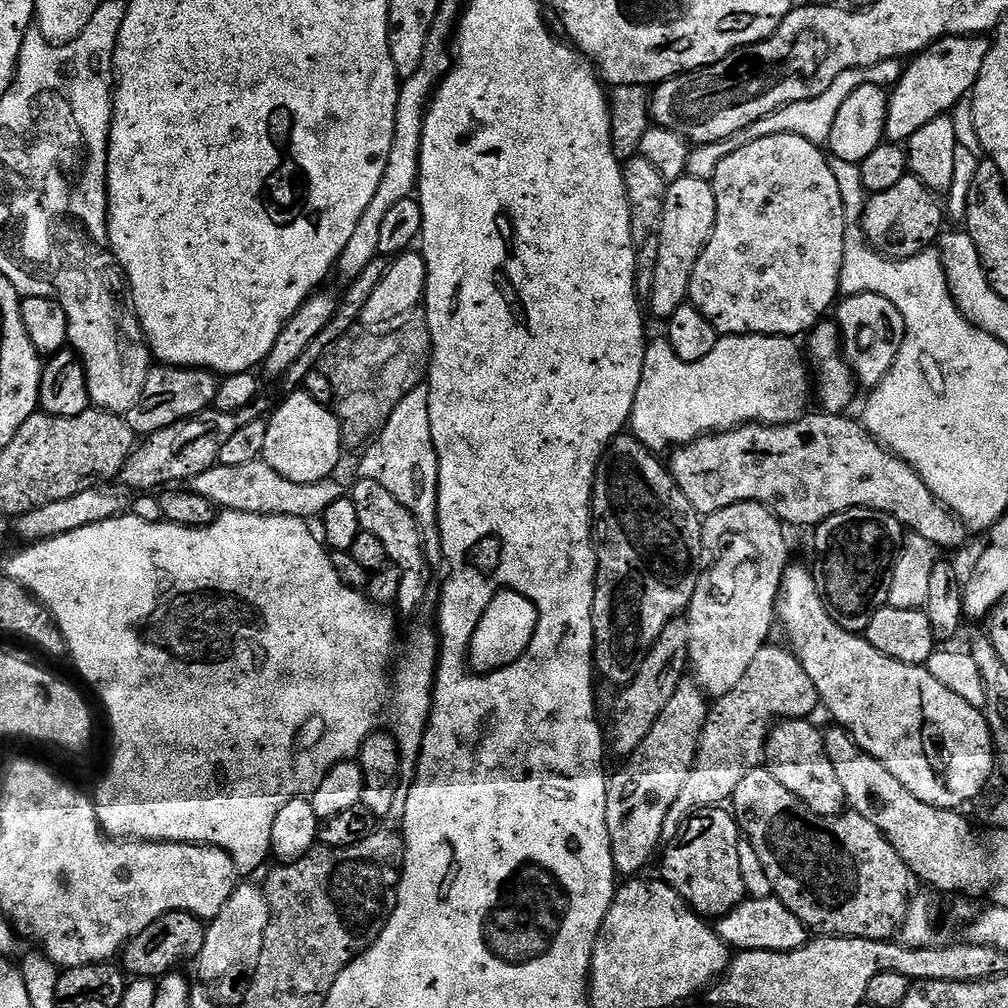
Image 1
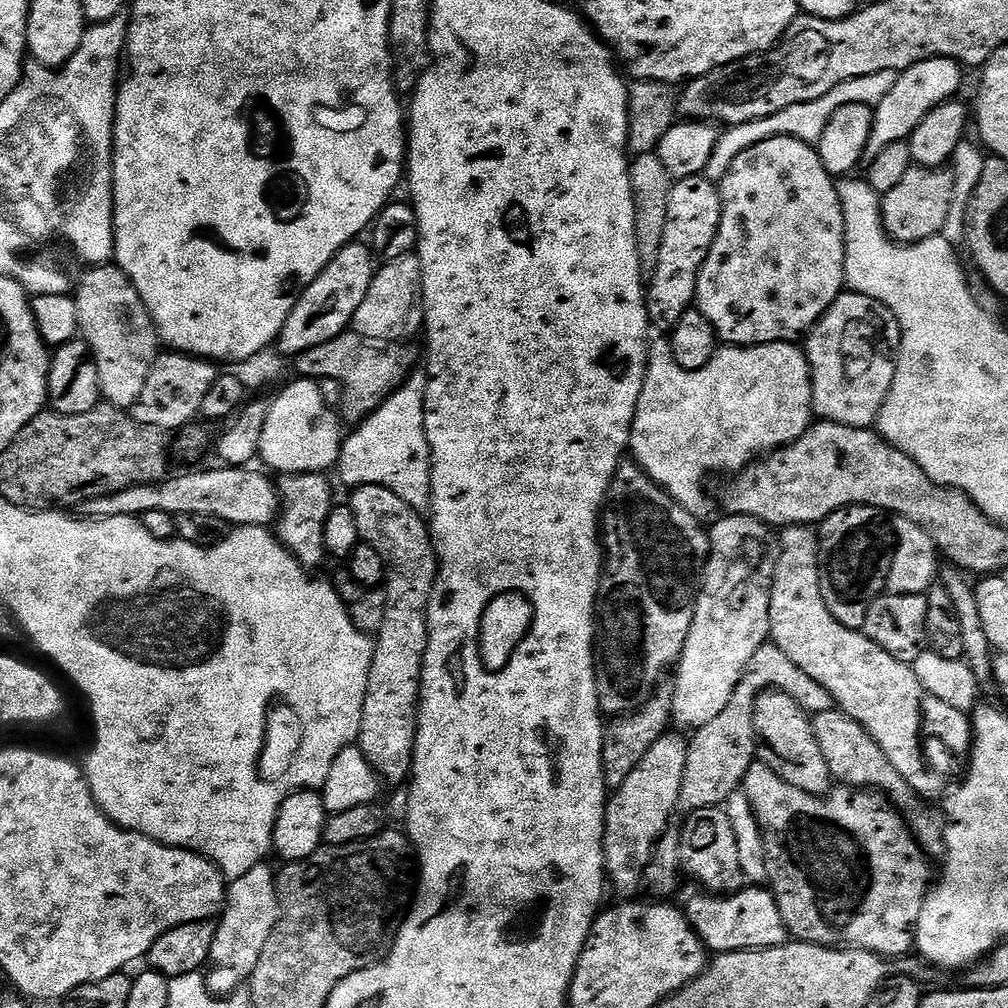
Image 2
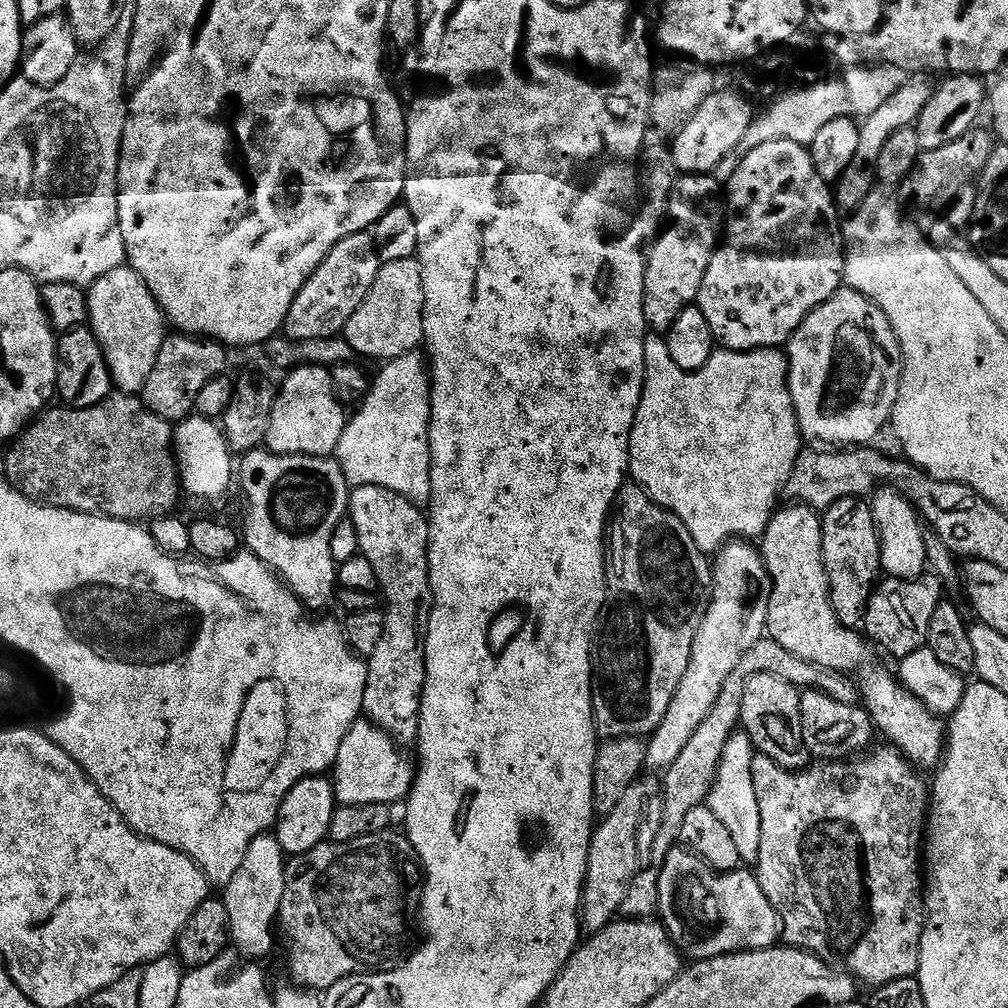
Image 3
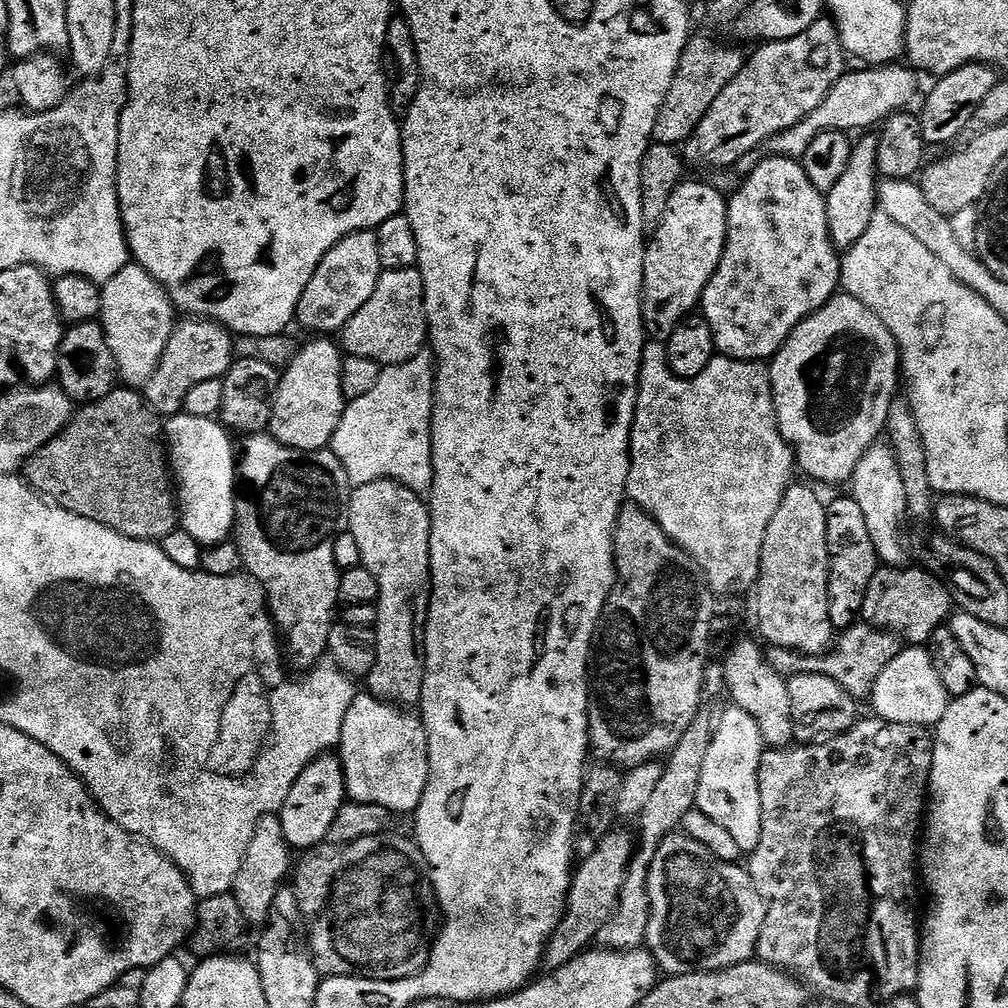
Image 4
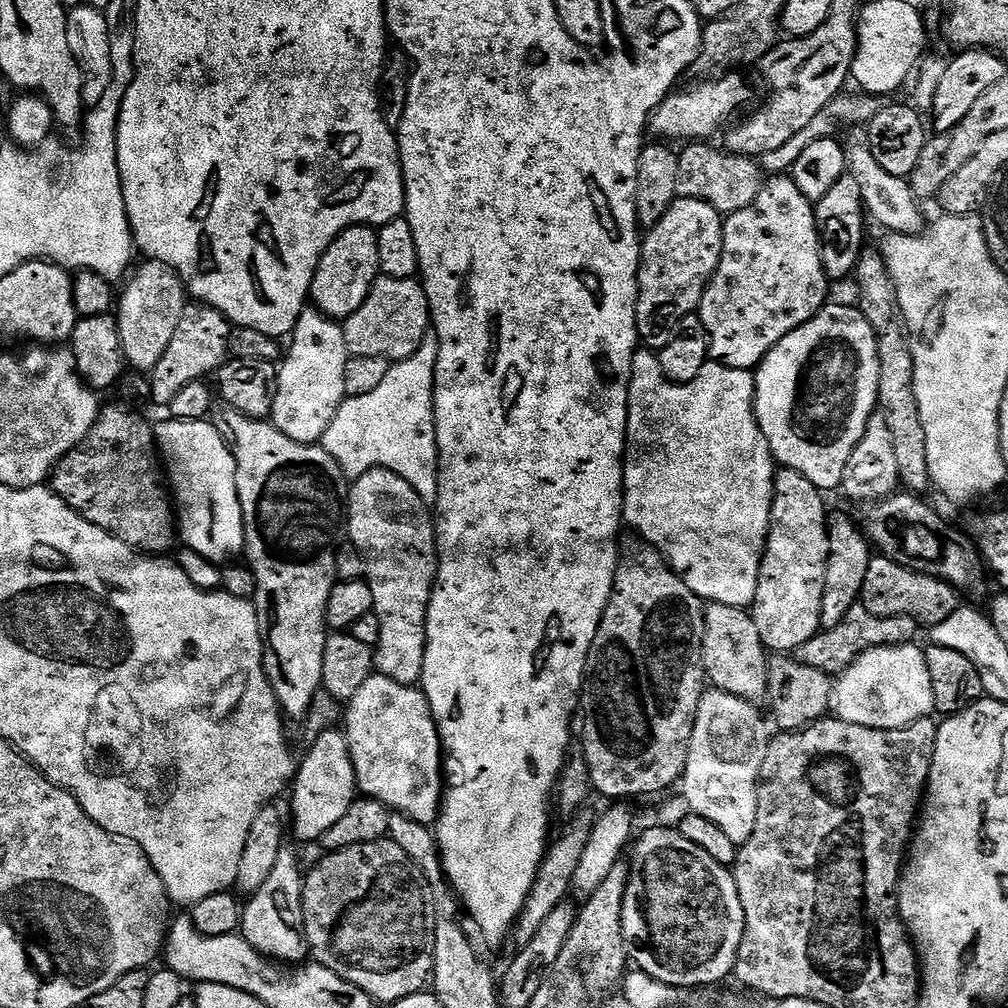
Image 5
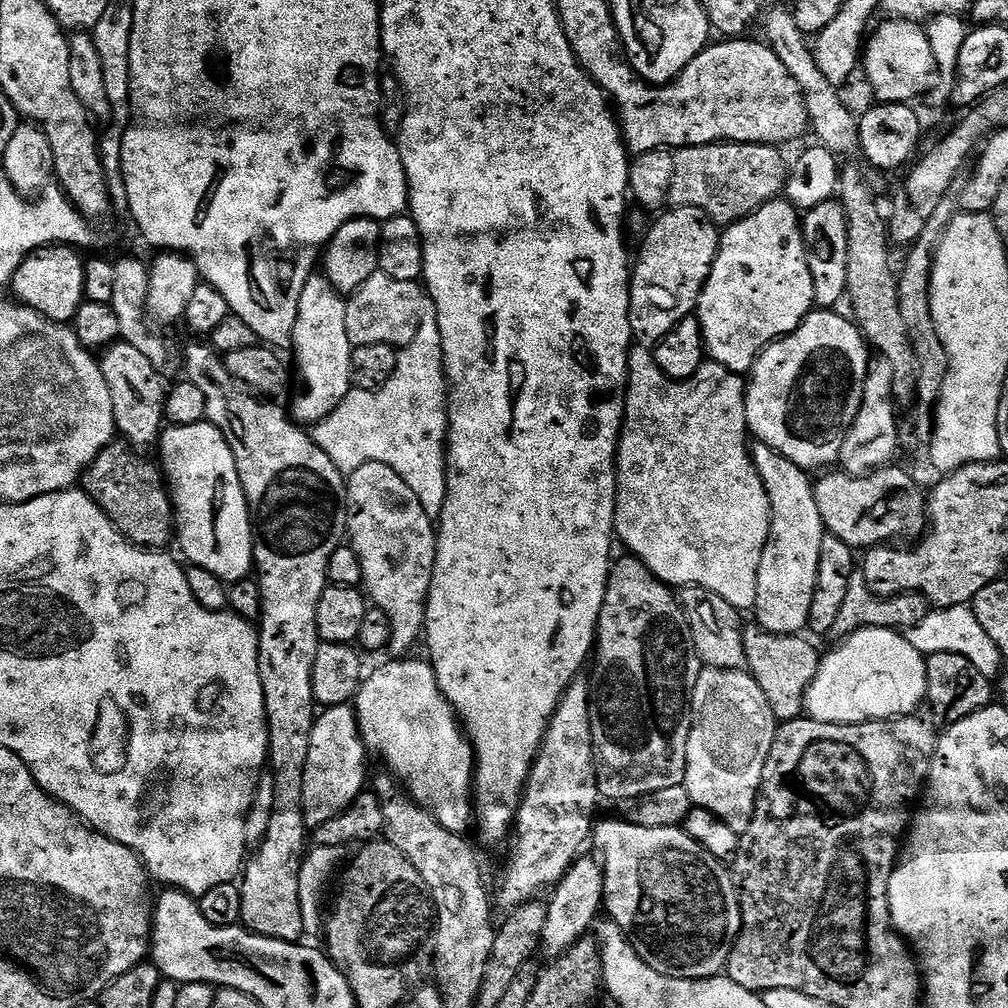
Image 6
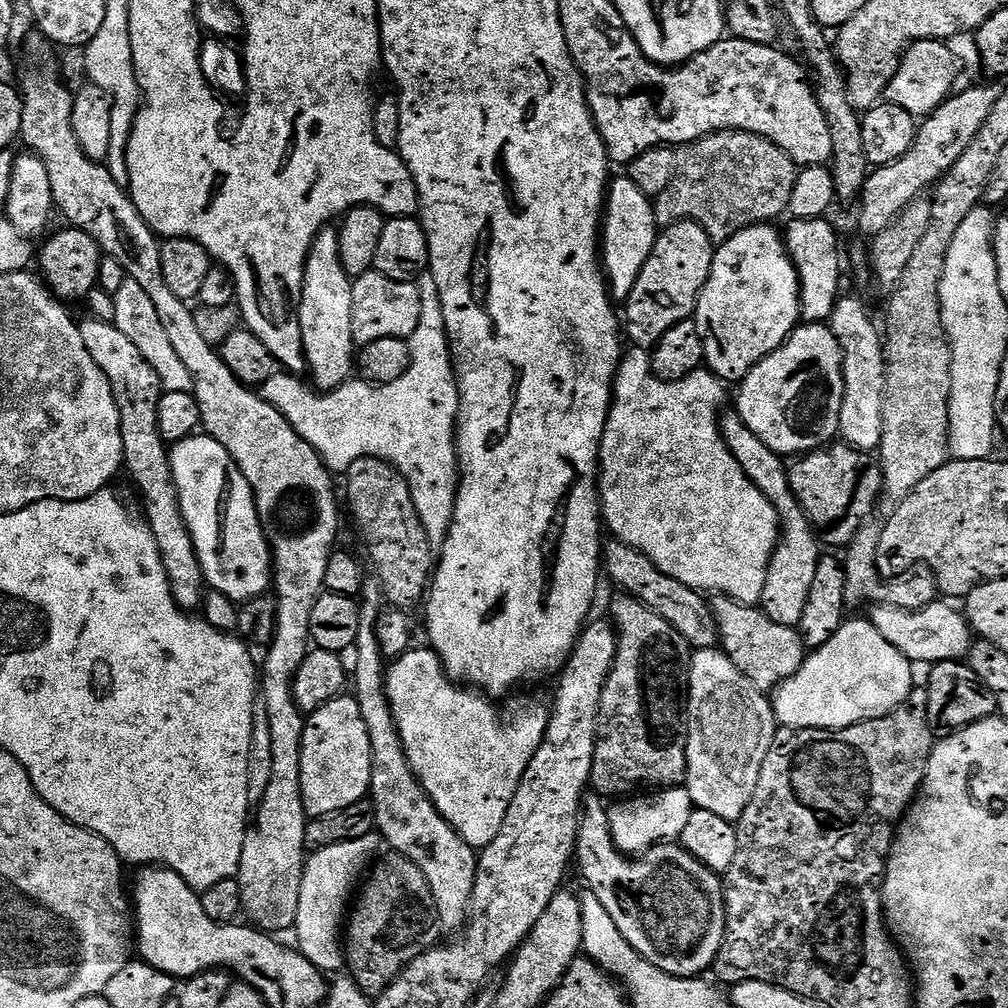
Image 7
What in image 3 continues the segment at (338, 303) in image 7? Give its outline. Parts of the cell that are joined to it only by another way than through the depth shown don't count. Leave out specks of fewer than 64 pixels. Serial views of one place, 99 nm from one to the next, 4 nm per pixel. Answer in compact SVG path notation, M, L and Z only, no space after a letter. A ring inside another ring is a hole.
M307 364L305 368L291 369L285 376L288 377L285 378L284 385L279 385L274 410L270 414L270 430L264 439L268 451L283 456L332 456L344 433L346 408L334 396L331 371L318 364Z

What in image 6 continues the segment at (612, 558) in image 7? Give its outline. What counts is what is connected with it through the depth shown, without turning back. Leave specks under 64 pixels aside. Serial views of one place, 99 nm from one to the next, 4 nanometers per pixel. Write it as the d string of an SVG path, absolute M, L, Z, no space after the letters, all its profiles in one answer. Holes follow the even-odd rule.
M681 587L678 592L680 607L686 613L686 624L690 629L692 645L700 656L701 665L722 670L741 671L746 665L744 649L745 621L740 621L741 609L730 606L718 594L705 588Z

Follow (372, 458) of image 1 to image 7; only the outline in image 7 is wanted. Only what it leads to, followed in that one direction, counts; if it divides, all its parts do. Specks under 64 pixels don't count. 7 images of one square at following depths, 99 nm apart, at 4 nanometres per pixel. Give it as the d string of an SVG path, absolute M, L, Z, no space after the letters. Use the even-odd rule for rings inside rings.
M425 274L420 277L418 287L422 298L422 318L418 318L418 330L414 330L414 334L407 339L410 346L410 366L406 370L406 374L402 374L402 378L398 378L398 382L390 382L379 386L366 386L363 380L352 378L342 387L334 389L333 392L318 394L315 387L309 386L307 383L304 385L300 381L301 377L299 375L278 370L262 385L262 397L282 413L286 418L286 422L290 422L290 426L294 426L294 430L298 430L298 434L303 440L310 442L310 446L314 446L314 450L320 455L320 460L327 466L329 472L346 474L350 470L350 466L354 466L354 462L358 462L363 456L384 460L389 466L396 468L398 474L402 474L402 478L410 486L410 494L414 498L414 510L418 510L418 518L422 522L429 540L432 541L433 545L440 546L443 545L445 538L448 537L448 531L452 525L454 506L456 505L456 491L460 489L460 464L456 461L456 416L460 412L460 391L456 385L456 370L452 366L452 351L448 349L446 322L442 318L442 298L438 298L438 286L434 286L432 275Z

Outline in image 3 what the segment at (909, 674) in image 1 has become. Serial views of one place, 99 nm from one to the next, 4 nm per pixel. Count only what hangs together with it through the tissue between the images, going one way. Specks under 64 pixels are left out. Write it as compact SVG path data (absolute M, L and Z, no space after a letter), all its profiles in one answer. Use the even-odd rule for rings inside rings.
M799 502L791 505L793 508L781 507L772 513L772 520L762 537L762 555L768 562L768 575L772 577L772 593L768 603L767 635L778 646L790 650L794 658L802 658L802 662L810 662L819 668L828 668L832 672L858 675L858 687L863 708L868 711L875 731L885 736L887 743L903 754L905 760L912 763L913 768L939 769L946 751L946 724L936 713L931 712L921 700L914 698L905 690L903 684L895 675L892 676L884 668L875 668L868 664L868 648L870 644L859 631L842 626L832 609L828 593L828 575L824 561L822 546L822 516L817 509L807 507Z

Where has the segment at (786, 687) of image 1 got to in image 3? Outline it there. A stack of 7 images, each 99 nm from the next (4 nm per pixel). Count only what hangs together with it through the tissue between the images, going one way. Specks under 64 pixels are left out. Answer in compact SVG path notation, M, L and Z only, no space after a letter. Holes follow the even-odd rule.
M771 638L754 642L754 646L750 646L750 650L746 650L742 662L738 662L734 674L730 674L730 678L726 678L726 682L722 686L722 694L718 694L718 702L714 702L714 710L710 710L710 714L706 714L706 722L702 722L702 726L698 726L694 738L690 738L690 742L686 742L682 754L678 754L678 758L674 758L674 762L663 773L664 817L660 820L660 829L657 830L656 841L652 844L653 868L645 867L636 873L622 909L625 917L647 920L659 913L660 868L666 862L666 856L670 854L670 850L681 843L680 831L682 822L686 822L686 814L690 814L690 810L701 807L712 793L712 784L716 780L718 766L722 762L722 754L726 750L726 742L730 742L730 738L737 735L738 729L741 727L742 694L746 690L746 682L751 676L757 676L763 672L770 673L774 678L782 678L798 689L826 694L826 698L834 698L834 702L846 702L854 705L861 703L860 690L855 679L840 672L832 672L828 668L819 668L810 662L802 662L802 658L794 658L794 654L790 654L790 650L778 646L778 642L774 642Z

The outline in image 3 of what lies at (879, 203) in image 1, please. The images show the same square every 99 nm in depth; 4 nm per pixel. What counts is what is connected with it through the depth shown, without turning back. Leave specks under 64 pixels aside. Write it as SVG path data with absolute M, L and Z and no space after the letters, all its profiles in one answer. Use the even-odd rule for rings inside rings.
M977 126L958 142L950 142L950 146L940 146L933 152L921 151L920 163L906 185L906 191L924 207L924 210L944 210L960 196L960 191L968 183L975 181L984 171L986 162L992 154L994 136L987 127Z

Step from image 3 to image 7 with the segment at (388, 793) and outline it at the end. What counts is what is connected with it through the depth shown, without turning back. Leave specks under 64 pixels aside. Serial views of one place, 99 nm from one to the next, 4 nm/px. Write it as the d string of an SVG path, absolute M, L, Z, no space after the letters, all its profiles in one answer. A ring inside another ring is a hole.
M413 647L391 661L384 681L388 701L406 758L418 782L434 802L438 814L454 826L454 830L471 848L482 850L498 838L498 830L502 830L502 822L506 822L506 814L510 810L510 802L514 802L522 774L526 774L526 766L530 766L530 758L534 758L546 734L550 708L536 696L520 696L517 700L507 701L508 720L503 720L487 695L454 682L445 672L440 657L424 648Z

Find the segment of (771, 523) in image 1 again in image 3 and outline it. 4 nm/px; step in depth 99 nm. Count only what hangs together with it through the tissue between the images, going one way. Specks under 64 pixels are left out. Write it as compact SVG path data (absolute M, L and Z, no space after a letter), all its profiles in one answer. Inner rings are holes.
M729 542L718 553L720 561L714 564L712 600L698 630L698 638L694 640L692 661L686 666L686 678L682 678L682 686L678 686L678 694L674 696L666 718L647 741L645 769L653 768L657 774L663 773L674 758L682 754L686 742L690 742L698 726L706 722L706 714L714 710L714 702L718 702L726 678L734 674L746 650L750 650L754 642L765 639L772 577L768 575L768 562L761 549L752 547L756 546L748 542Z

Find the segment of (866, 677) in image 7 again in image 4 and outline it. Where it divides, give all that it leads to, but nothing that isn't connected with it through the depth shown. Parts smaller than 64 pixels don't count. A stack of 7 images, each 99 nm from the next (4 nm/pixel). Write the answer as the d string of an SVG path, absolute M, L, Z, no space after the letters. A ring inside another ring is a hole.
M908 646L878 674L872 684L870 701L877 717L888 724L923 724L934 726L946 714L950 697L934 670L932 653L924 646Z

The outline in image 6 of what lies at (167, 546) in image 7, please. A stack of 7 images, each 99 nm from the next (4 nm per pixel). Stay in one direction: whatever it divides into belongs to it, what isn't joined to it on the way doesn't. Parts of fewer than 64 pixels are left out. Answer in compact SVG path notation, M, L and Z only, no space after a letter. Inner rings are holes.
M117 342L103 349L99 357L102 378L106 378L106 386L110 386L110 402L114 406L114 422L117 433L131 447L137 450L148 450L160 439L166 424L164 403L169 389L164 388L165 373L142 354L142 350L134 350L134 346ZM125 436L125 437L124 437Z

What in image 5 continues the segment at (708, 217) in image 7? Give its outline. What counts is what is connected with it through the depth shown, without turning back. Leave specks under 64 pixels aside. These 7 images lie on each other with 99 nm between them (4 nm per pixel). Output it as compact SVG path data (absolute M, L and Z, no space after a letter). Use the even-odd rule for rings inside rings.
M692 142L685 147L688 149L680 152L680 161L678 162L679 195L686 198L698 198L702 202L714 206L714 210L718 210L722 214L731 214L750 206L760 193L760 187L766 179L759 163L751 156L736 156L733 152L723 151L719 147L711 148L710 145L711 143L708 142Z

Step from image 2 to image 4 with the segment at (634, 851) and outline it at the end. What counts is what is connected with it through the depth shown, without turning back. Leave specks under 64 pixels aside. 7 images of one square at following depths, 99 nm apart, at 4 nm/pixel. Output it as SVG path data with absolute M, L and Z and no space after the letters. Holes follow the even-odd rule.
M615 832L605 835L599 841L596 851L583 861L584 865L575 869L560 923L544 945L542 964L543 967L548 967L548 970L563 968L581 955L589 947L588 931L591 930L592 923L603 912L611 913L620 899L620 889L624 887L624 881L633 863L632 840L624 832Z

